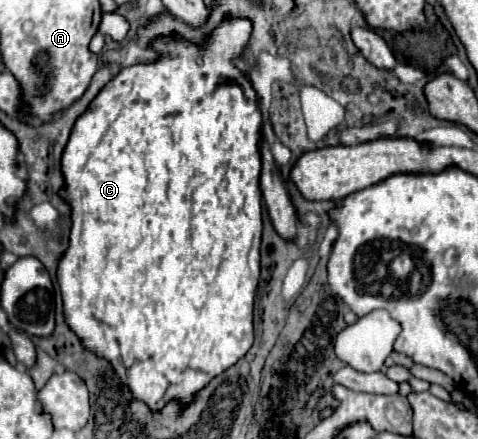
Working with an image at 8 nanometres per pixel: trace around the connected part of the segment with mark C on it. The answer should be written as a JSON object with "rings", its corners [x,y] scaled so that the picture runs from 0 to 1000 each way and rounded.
{"rings":[[[469,36],[469,46],[444,68],[423,105],[393,96],[368,77],[326,82],[314,96],[314,114],[331,123],[318,146],[280,146],[255,155],[197,223],[180,255],[155,282],[146,319],[130,351],[130,451],[151,474],[151,519],[138,574],[121,592],[121,647],[130,661],[134,724],[146,752],[167,770],[172,788],[205,815],[222,815],[238,834],[255,879],[280,897],[280,911],[305,916],[314,934],[331,938],[351,916],[393,925],[410,897],[435,879],[435,870],[494,829],[523,797],[527,706],[531,670],[544,633],[544,538],[548,538],[548,437],[544,437],[544,319],[548,319],[548,255],[544,223],[519,178],[519,164],[494,146],[506,141],[510,114],[527,77],[527,50],[519,41]]]}

